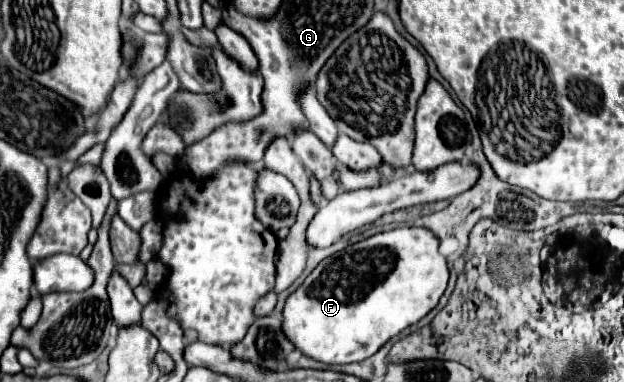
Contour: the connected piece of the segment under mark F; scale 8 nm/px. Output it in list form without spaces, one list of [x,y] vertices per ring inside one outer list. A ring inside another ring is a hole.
[[[393,228],[373,234],[321,260],[283,306],[283,334],[293,346],[325,364],[353,364],[373,356],[387,340],[431,312],[447,288],[449,268],[439,254],[439,240],[427,228]]]

